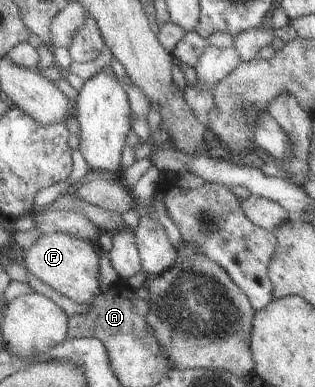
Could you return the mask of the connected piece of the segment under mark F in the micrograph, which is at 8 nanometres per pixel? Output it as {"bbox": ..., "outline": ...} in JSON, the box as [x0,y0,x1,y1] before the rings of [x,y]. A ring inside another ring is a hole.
{"bbox":[23,232,99,303],"outline":[[[48,232],[25,249],[23,267],[27,275],[33,275],[43,285],[51,287],[75,303],[91,303],[99,291],[99,255],[93,243],[63,232]]]}

